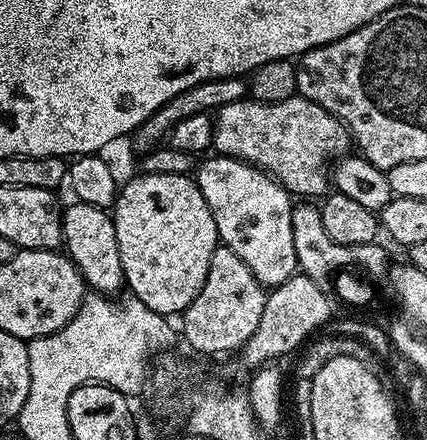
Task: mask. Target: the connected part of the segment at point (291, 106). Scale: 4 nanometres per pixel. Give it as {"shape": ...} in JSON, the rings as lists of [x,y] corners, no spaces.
{"shape":[[[294,95],[285,98],[285,102],[261,102],[260,100],[252,100],[244,98],[237,102],[229,102],[229,106],[221,106],[214,113],[213,116],[215,125],[213,126],[213,148],[220,156],[234,156],[237,160],[244,160],[246,164],[252,164],[254,168],[260,168],[261,171],[267,172],[273,179],[279,181],[280,186],[285,191],[291,193],[292,190],[301,190],[301,198],[307,198],[307,180],[301,180],[301,158],[309,158],[309,148],[335,148],[335,146],[345,146],[345,142],[353,142],[352,140],[345,140],[345,133],[347,128],[334,116],[329,114],[329,110],[325,110],[321,106],[317,106],[317,102],[306,100],[304,96]]]}

